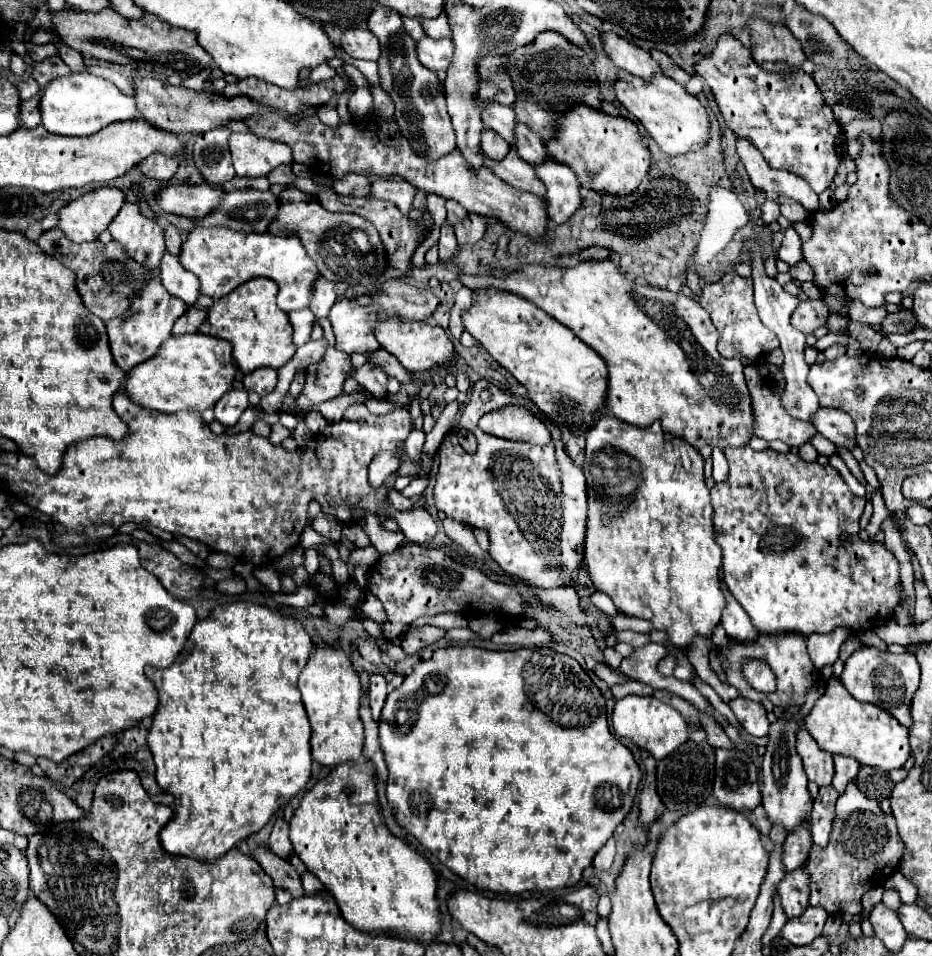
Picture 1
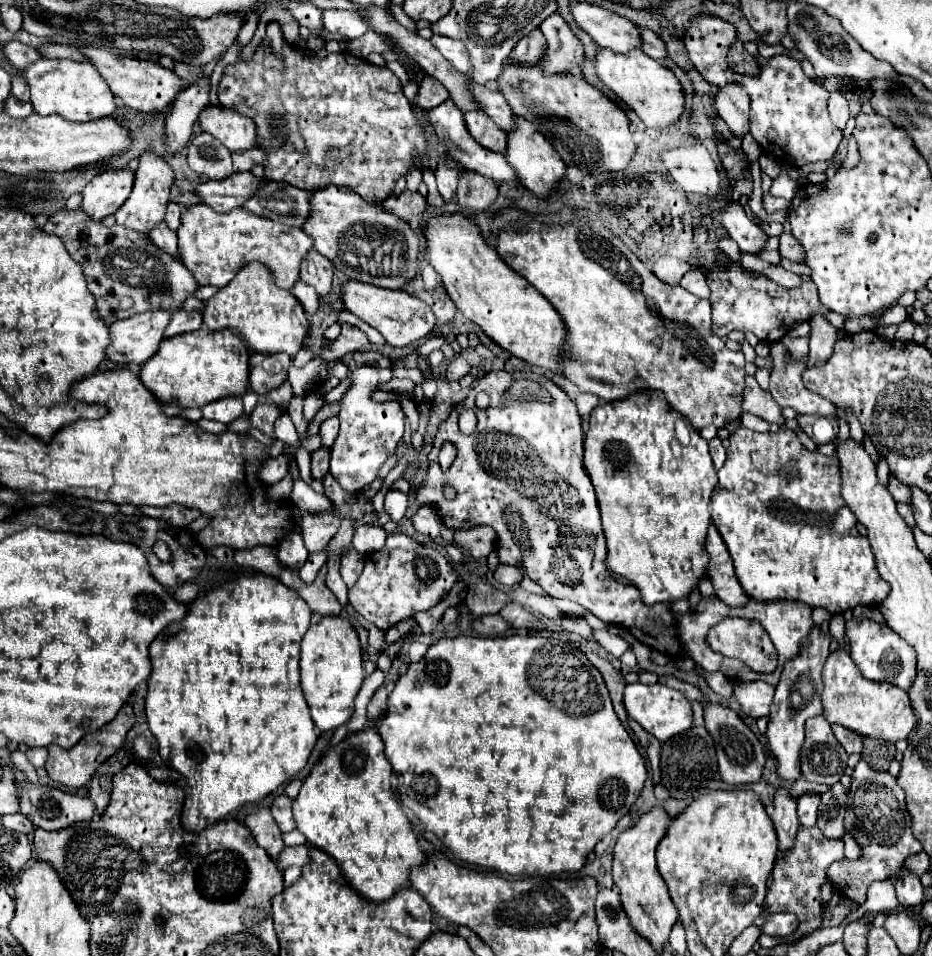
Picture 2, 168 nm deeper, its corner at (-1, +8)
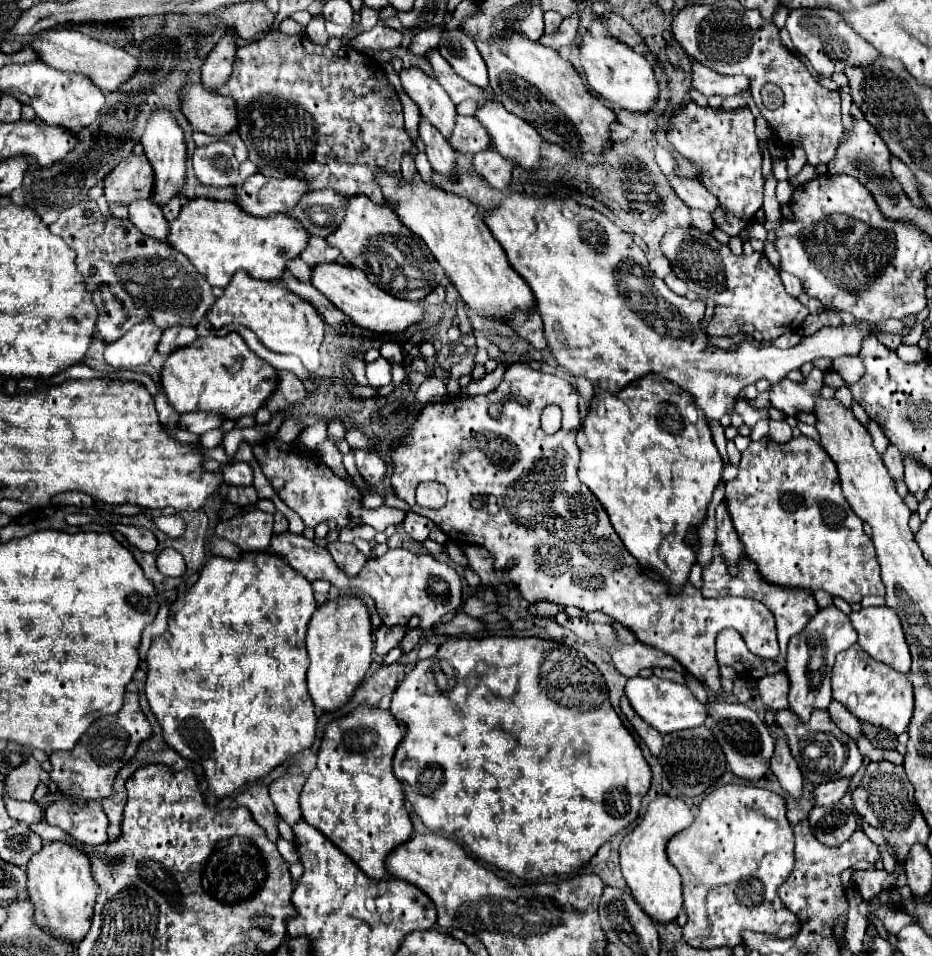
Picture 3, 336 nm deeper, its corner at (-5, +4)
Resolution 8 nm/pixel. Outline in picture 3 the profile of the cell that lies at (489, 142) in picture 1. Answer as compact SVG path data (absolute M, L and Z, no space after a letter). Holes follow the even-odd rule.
M457 116L455 130L449 136L449 144L455 152L477 154L491 146L487 130L477 122L475 116Z

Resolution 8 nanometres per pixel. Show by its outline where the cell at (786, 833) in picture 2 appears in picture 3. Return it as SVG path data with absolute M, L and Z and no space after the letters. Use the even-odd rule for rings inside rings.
M777 738L777 742L775 742L775 754L771 758L771 772L777 776L777 780L781 782L781 786L795 800L801 798L803 776L801 776L801 770L797 766L795 758L789 752L789 744L785 742L785 738Z

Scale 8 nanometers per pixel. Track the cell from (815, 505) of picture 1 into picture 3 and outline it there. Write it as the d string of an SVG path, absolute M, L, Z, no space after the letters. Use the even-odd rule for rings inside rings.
M799 436L785 444L773 442L771 438L751 442L741 454L737 478L727 482L725 488L725 500L745 554L759 566L759 572L765 580L785 588L825 590L831 596L841 596L849 604L861 602L861 598L869 594L885 594L873 540L863 532L861 518L857 518L841 494L835 462L813 438Z

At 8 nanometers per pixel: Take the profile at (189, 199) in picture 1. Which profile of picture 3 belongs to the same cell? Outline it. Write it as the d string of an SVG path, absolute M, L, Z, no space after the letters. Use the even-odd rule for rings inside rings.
M261 174L251 176L243 186L237 186L237 204L253 216L269 216L291 210L297 200L309 192L309 184L301 178L273 180Z

